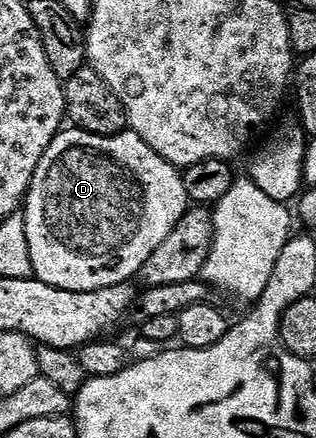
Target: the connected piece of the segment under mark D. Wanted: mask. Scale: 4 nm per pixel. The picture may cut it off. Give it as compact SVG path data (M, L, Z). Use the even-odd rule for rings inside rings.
M75 126L61 130L50 142L46 154L42 154L22 205L35 279L71 292L127 284L139 277L146 258L170 238L170 230L178 226L189 207L183 175L135 132L125 130L116 136L99 136Z

